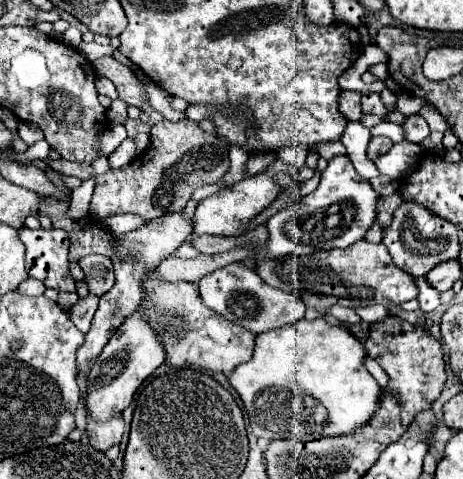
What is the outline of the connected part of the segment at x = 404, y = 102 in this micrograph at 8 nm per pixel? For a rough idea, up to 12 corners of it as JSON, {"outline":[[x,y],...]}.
{"outline":[[400,94],[396,110],[406,116],[424,106],[424,98]]}

